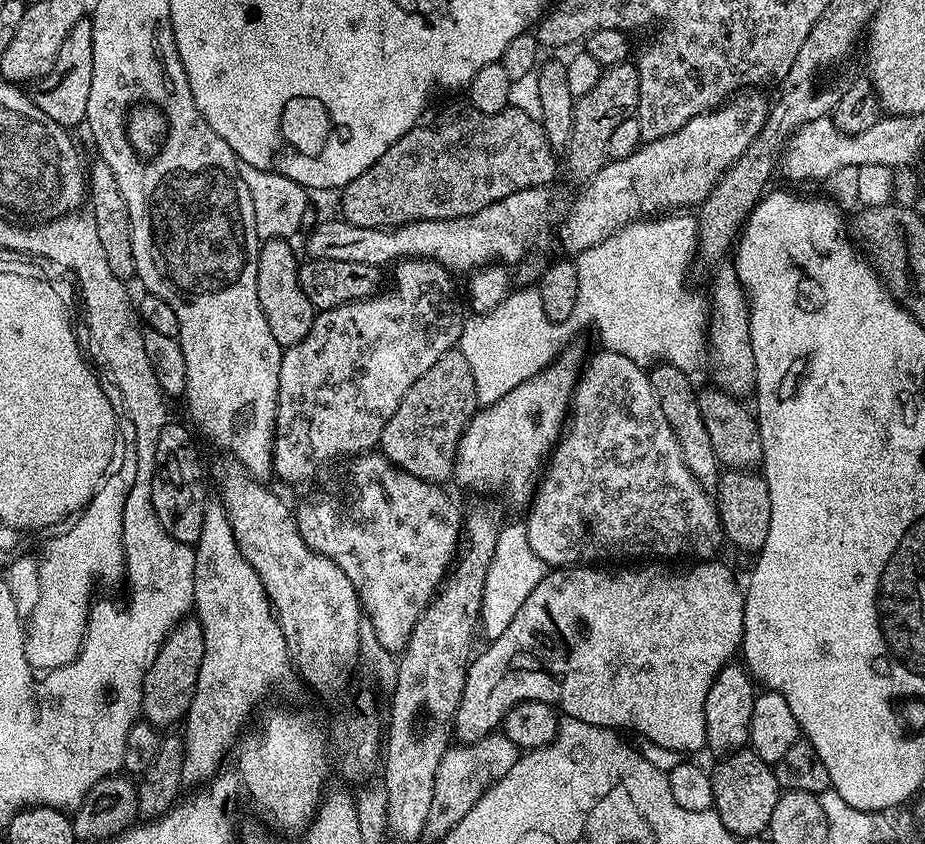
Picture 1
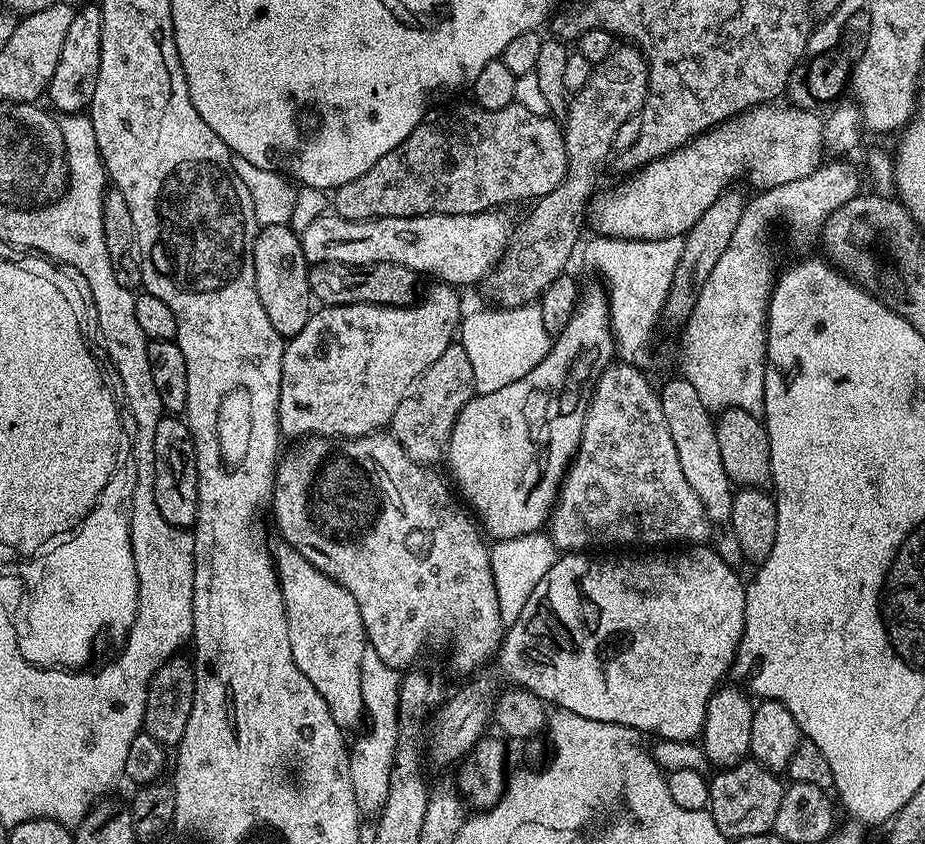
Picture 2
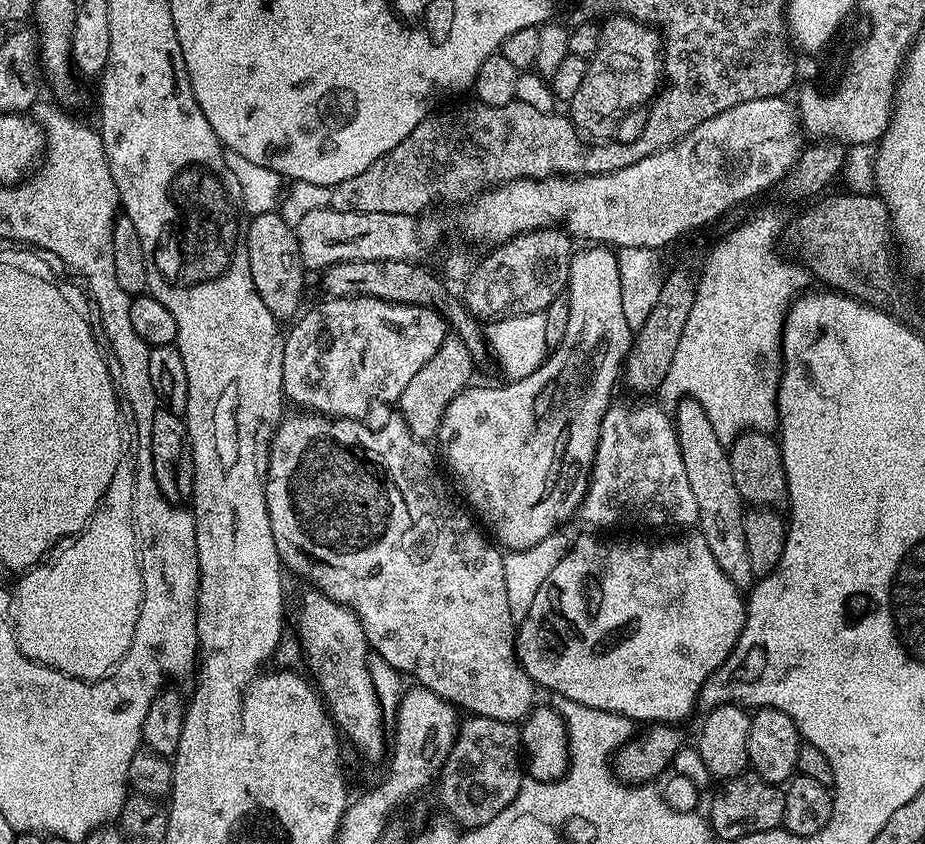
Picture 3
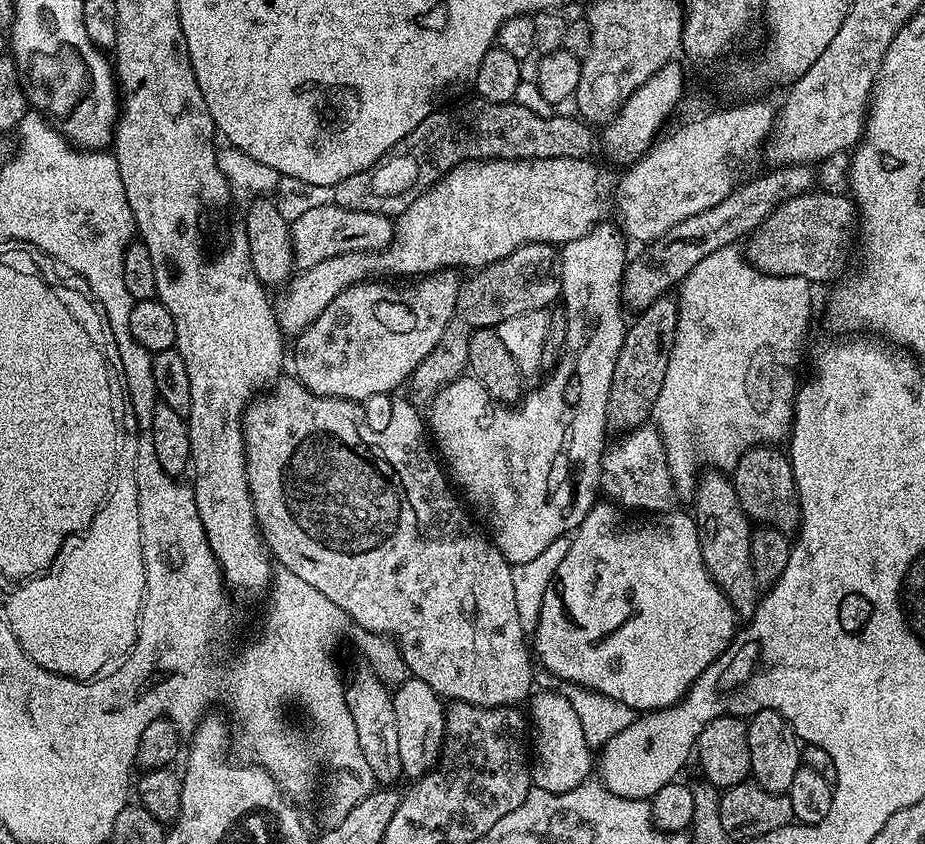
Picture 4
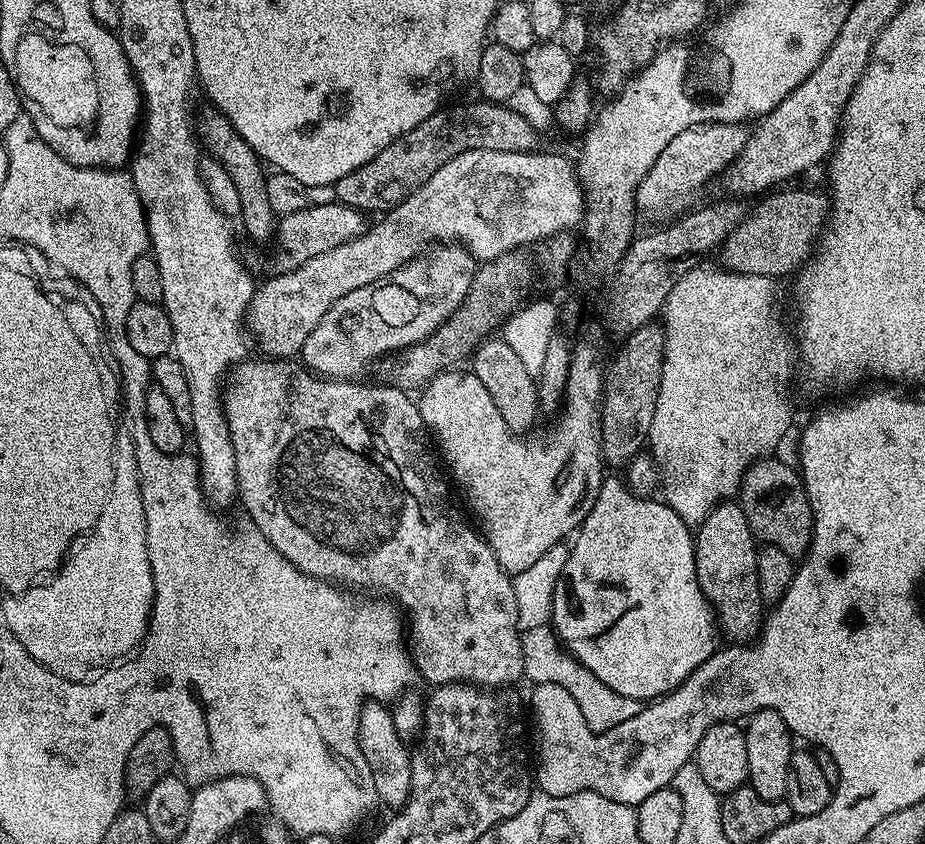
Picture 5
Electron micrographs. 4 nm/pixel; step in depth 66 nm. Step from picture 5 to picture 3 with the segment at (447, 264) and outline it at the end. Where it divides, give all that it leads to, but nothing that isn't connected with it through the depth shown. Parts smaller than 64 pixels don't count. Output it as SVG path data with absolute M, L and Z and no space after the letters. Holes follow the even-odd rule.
M344 296L325 301L308 313L305 311L289 327L293 328L287 329L284 338L284 394L291 403L293 400L297 404L297 409L346 420L364 418L371 404L399 401L410 378L434 358L434 350L444 341L445 333L436 329L438 316L431 307L392 304L368 296Z

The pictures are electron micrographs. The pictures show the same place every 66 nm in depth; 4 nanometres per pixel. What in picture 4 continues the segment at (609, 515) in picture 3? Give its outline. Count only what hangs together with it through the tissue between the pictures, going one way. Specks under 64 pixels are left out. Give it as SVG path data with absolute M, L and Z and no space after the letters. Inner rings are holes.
M643 426L625 432L616 441L617 444L607 449L604 459L600 461L600 488L605 492L607 499L613 505L621 509L637 508L640 514L663 514L673 507L672 504L678 500L674 482L671 480L670 467L667 466L666 450L663 438L655 426Z

